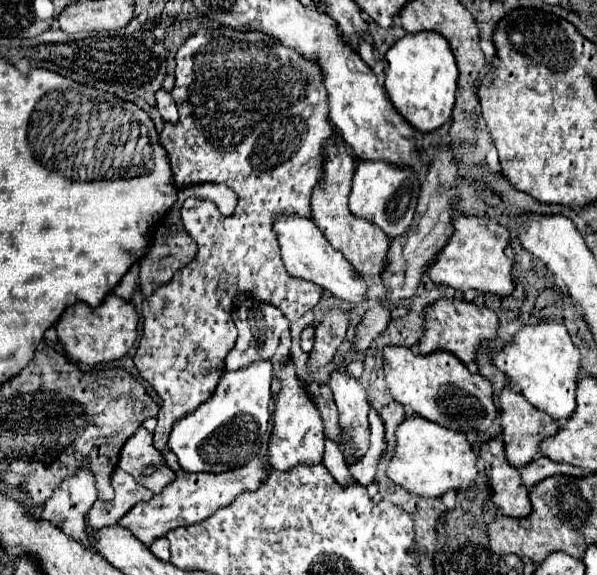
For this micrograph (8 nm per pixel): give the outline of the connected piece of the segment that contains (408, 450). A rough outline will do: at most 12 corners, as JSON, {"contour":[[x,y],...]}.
{"contour":[[419,415],[395,431],[387,477],[419,497],[467,489],[477,455]]}

